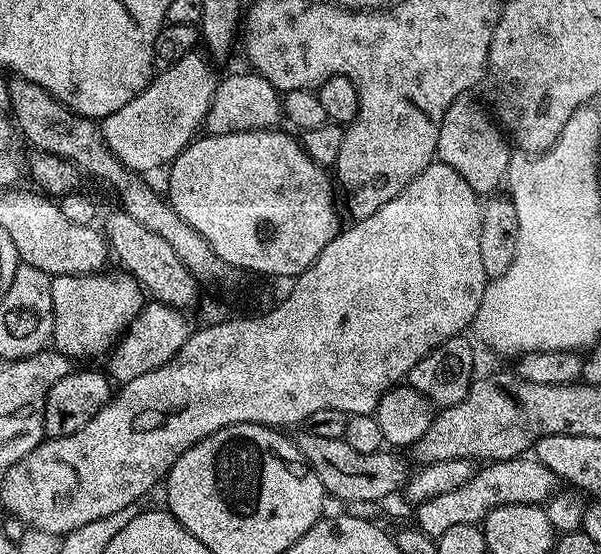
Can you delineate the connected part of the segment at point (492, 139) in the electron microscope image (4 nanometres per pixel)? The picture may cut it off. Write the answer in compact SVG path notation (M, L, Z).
M472 97L458 98L445 112L437 140L437 160L452 167L479 195L490 195L499 190L496 188L505 182L512 156L503 130L493 116L488 111L487 113L478 102L472 100Z

